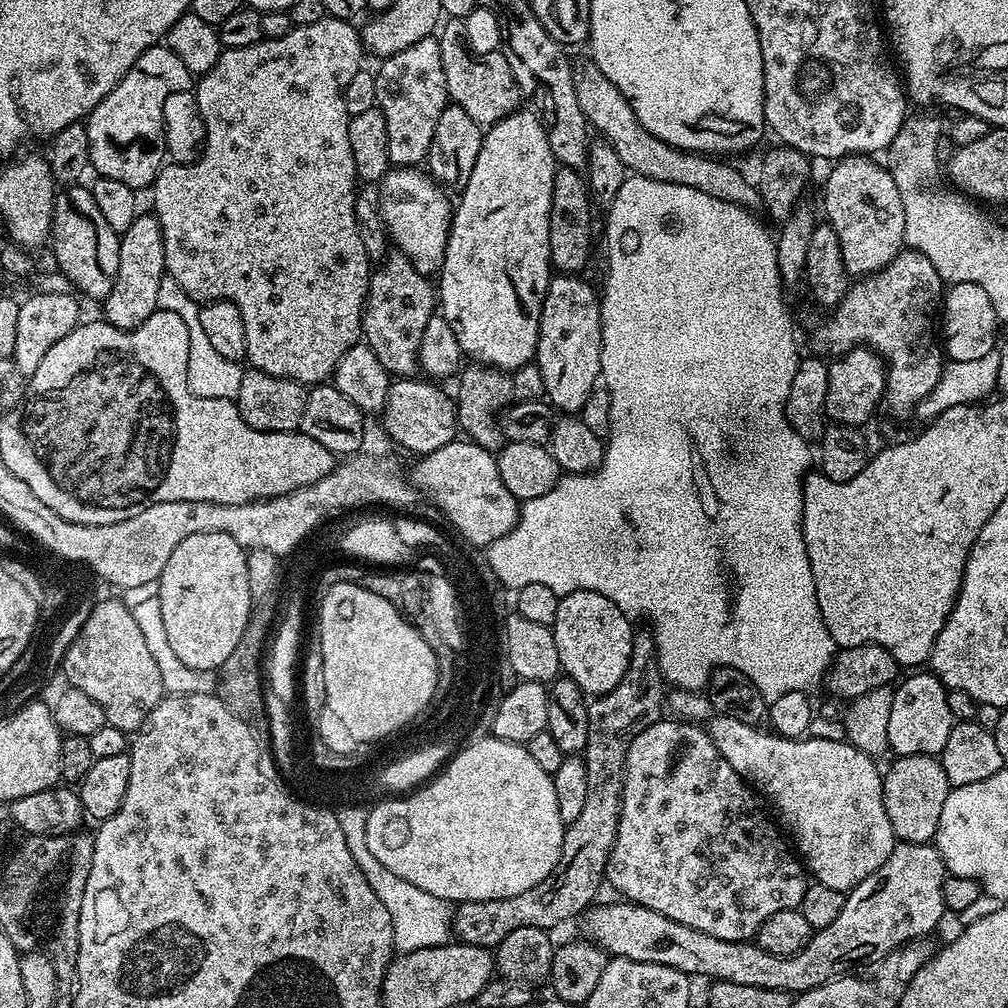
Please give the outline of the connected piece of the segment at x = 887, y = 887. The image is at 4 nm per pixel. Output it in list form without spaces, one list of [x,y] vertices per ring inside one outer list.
[[[897,843],[890,858],[845,895],[842,914],[838,914],[830,926],[815,929],[806,947],[793,956],[766,954],[755,942],[719,940],[702,934],[702,930],[682,926],[682,922],[674,922],[641,904],[627,902],[597,903],[589,907],[582,916],[583,935],[612,958],[654,962],[658,966],[677,968],[692,978],[712,976],[713,981],[742,982],[742,986],[762,986],[799,994],[847,973],[851,964],[881,960],[905,944],[927,937],[924,935],[936,927],[940,928],[942,921],[938,914],[946,912],[922,912],[922,894],[934,898],[938,888],[946,888],[944,876],[944,859],[931,843]]]

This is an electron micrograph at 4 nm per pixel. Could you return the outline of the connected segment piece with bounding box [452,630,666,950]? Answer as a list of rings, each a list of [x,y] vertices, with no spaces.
[[[637,631],[632,638],[630,666],[626,666],[626,674],[622,674],[622,682],[618,682],[618,686],[614,686],[614,690],[610,690],[604,696],[595,697],[588,705],[588,737],[582,753],[586,766],[586,803],[582,805],[578,818],[574,818],[574,822],[565,827],[562,850],[554,870],[550,870],[550,874],[546,874],[546,878],[542,878],[538,886],[530,886],[530,890],[522,890],[522,894],[514,894],[510,898],[463,901],[455,909],[452,918],[452,931],[459,943],[492,950],[506,938],[506,934],[511,934],[522,927],[555,930],[554,928],[566,923],[571,916],[579,917],[597,899],[596,891],[599,890],[600,884],[605,883],[604,867],[608,864],[608,855],[618,830],[620,794],[624,785],[624,763],[628,747],[637,734],[646,730],[646,726],[655,724],[661,719],[660,707],[664,708],[665,704],[666,681],[656,661],[656,643],[651,631]]]

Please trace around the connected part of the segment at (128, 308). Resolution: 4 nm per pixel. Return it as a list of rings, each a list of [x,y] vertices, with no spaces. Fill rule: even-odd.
[[[137,215],[130,230],[120,236],[117,277],[114,278],[109,296],[102,301],[103,319],[116,328],[131,330],[142,326],[142,322],[146,322],[146,318],[150,318],[160,308],[158,286],[162,286],[166,278],[164,243],[160,223],[156,221],[155,215],[147,215]]]

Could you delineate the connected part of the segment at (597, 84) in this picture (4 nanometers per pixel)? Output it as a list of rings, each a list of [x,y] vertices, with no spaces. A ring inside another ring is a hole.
[[[591,58],[573,63],[572,77],[574,78],[574,94],[578,94],[578,106],[582,106],[582,114],[593,129],[601,132],[605,143],[608,143],[622,158],[625,168],[629,173],[646,178],[654,178],[658,182],[674,182],[676,186],[694,186],[696,190],[702,190],[714,198],[722,198],[722,202],[737,204],[739,208],[756,210],[761,207],[760,189],[755,183],[752,184],[732,164],[727,164],[727,159],[717,158],[712,154],[703,152],[687,152],[684,148],[675,148],[662,138],[650,134],[642,122],[638,122],[638,114],[630,106],[630,102],[598,70],[596,63]]]

